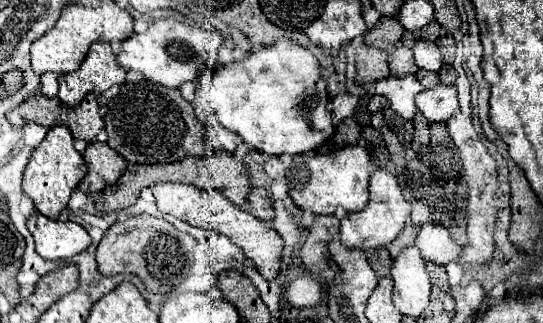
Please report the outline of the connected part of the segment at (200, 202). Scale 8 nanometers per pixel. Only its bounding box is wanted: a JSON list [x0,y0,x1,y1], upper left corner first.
[152,182,284,280]

